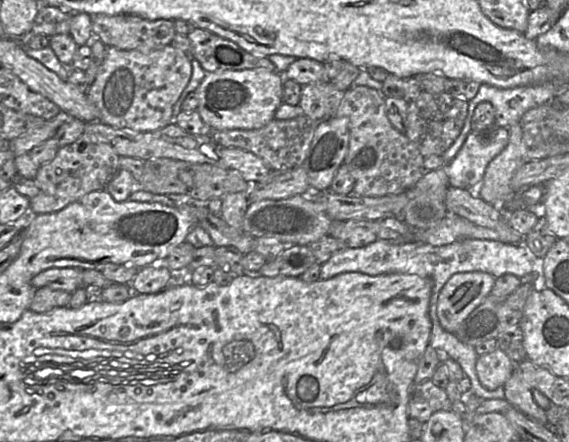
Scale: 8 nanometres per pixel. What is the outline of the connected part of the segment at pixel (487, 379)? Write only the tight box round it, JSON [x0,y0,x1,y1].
[476,348,515,390]

